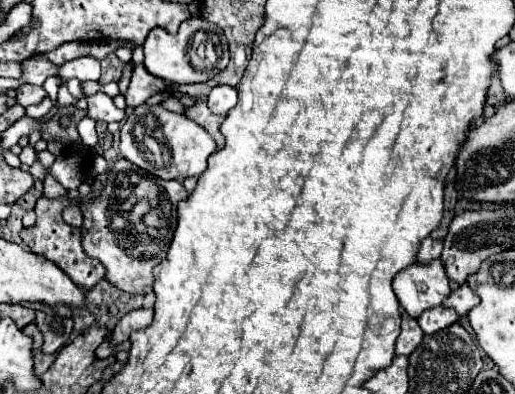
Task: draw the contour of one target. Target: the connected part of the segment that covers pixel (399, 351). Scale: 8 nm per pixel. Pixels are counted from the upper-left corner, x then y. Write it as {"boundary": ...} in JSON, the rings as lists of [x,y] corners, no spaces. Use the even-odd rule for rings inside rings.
{"boundary":[[[404,313],[404,315],[402,315],[402,333],[400,333],[398,341],[396,341],[396,355],[406,355],[406,357],[410,357],[412,351],[420,345],[422,337],[424,337],[424,331],[420,329],[418,321],[412,319],[412,317],[408,317],[408,315]]]}

